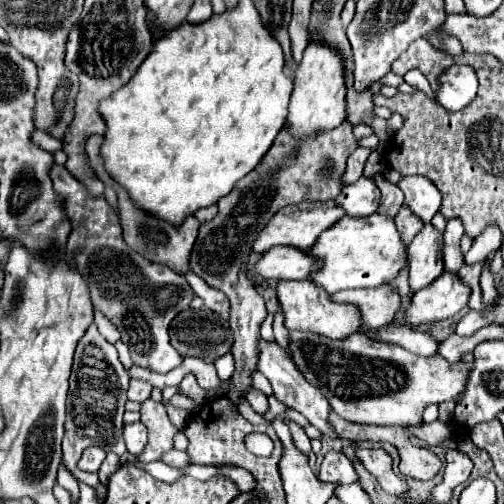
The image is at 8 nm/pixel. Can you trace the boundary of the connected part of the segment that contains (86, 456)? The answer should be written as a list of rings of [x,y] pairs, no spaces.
[[[87,448],[79,460],[79,468],[85,472],[97,472],[101,462],[105,460],[105,452],[99,448]]]

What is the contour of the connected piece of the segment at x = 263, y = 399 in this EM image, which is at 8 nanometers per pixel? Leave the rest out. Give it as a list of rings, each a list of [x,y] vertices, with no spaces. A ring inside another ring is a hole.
[[[253,388],[253,392],[249,394],[249,402],[251,402],[251,406],[253,406],[255,412],[259,412],[259,414],[267,412],[267,396],[263,392],[259,392],[259,390]]]

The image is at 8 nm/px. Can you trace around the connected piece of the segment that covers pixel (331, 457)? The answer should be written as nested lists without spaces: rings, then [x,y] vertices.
[[[327,454],[317,476],[321,482],[333,482],[333,484],[357,482],[357,474],[353,470],[353,464],[343,454]]]

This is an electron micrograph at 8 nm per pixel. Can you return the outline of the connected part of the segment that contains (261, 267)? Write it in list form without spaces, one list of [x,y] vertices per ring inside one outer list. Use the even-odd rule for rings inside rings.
[[[271,248],[255,264],[255,272],[265,280],[307,280],[309,256],[299,248]]]

